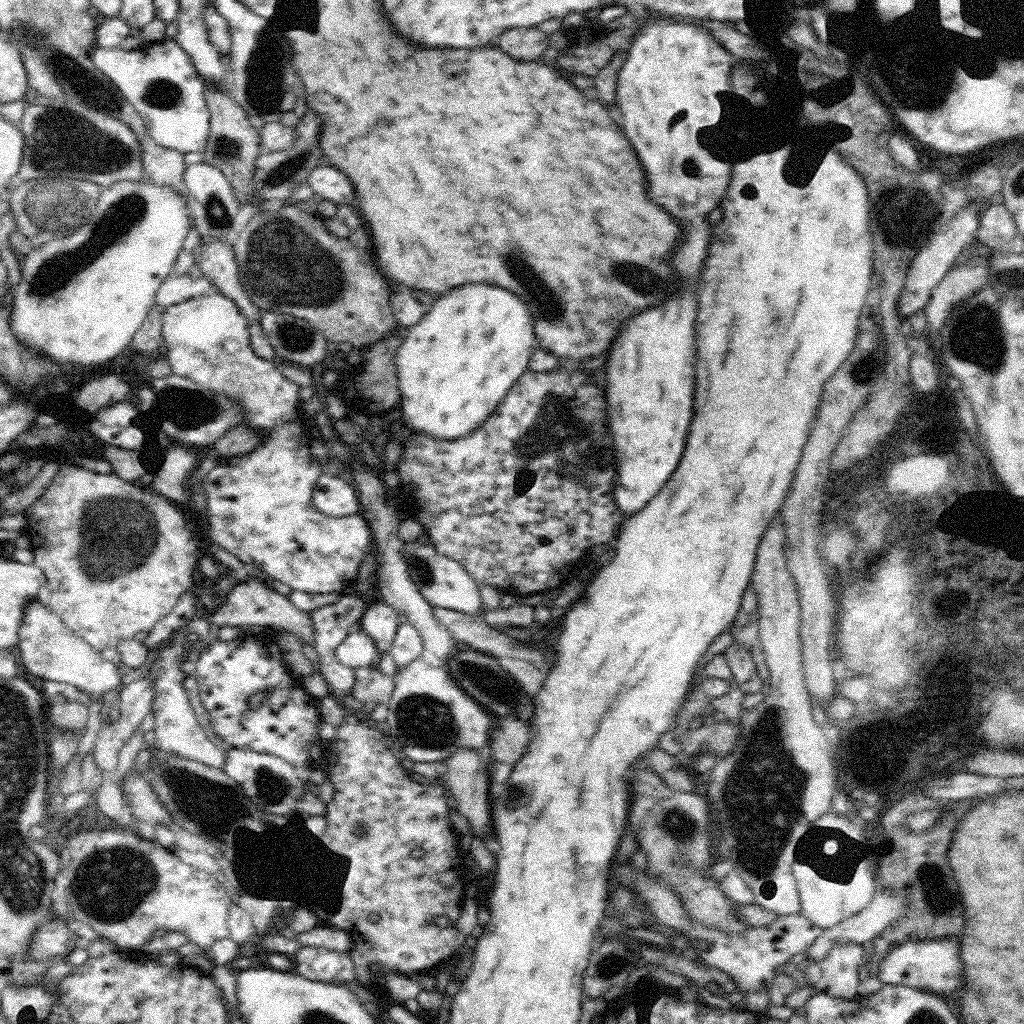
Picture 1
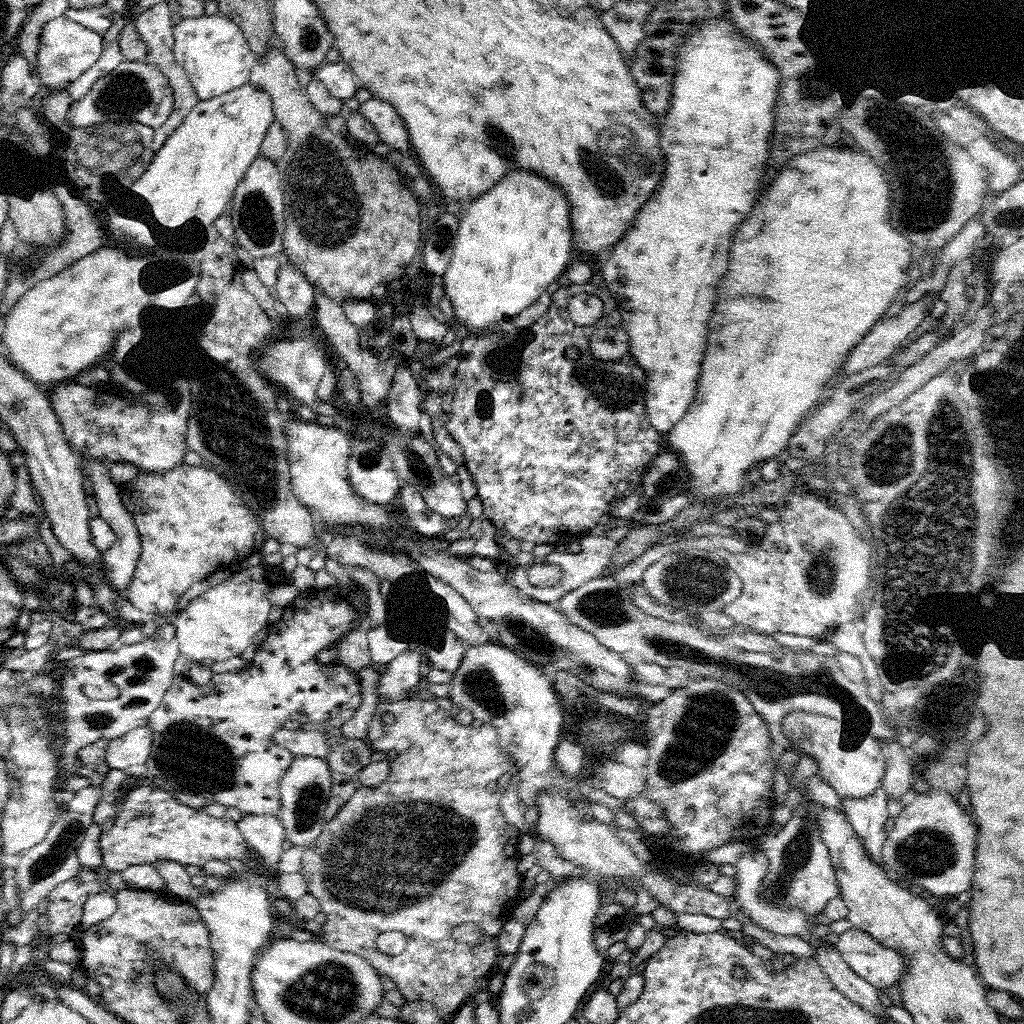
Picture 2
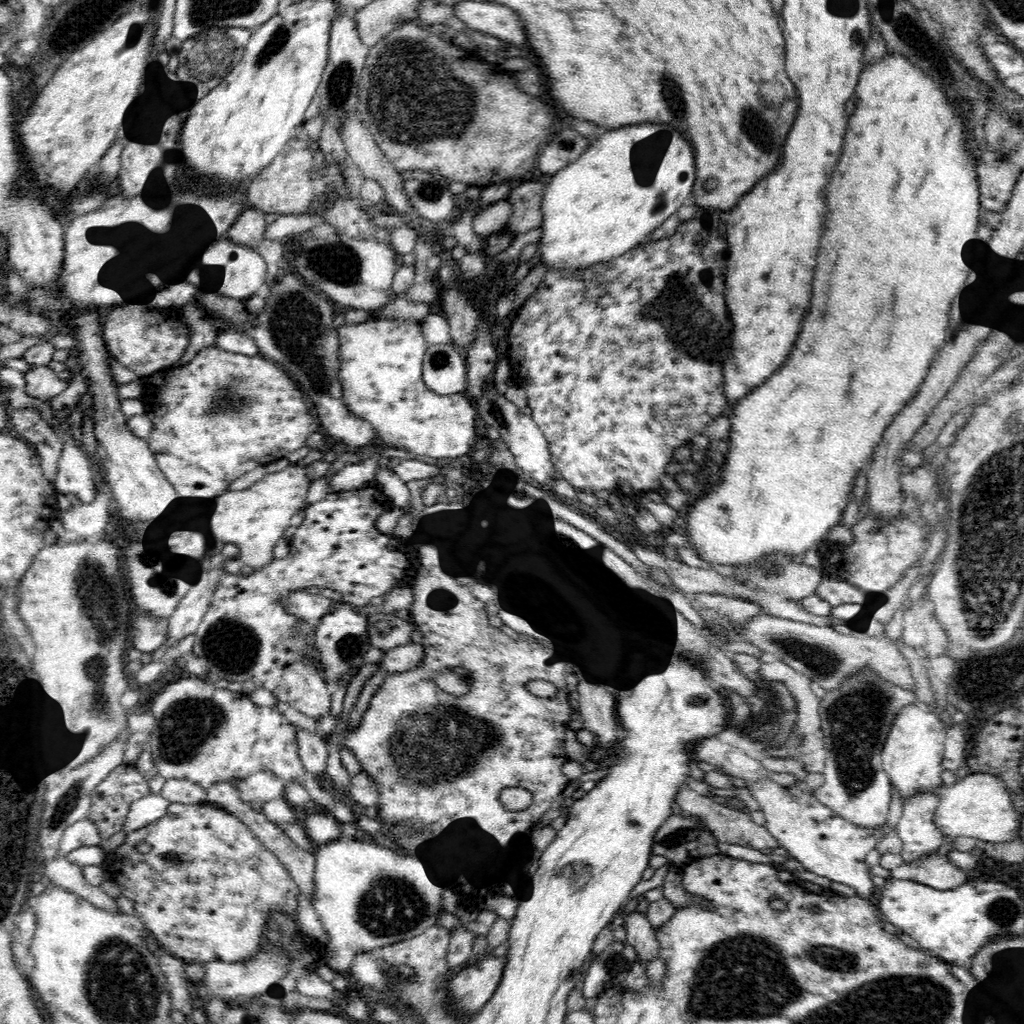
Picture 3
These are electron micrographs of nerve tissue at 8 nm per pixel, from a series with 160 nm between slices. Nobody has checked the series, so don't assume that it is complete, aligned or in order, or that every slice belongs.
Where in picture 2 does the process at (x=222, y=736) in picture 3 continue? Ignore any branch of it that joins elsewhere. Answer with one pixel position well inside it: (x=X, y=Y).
(x=155, y=829)

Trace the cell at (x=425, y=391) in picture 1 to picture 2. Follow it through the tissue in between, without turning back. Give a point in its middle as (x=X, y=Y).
(x=504, y=254)

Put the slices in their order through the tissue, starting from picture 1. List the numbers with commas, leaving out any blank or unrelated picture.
1, 3, 2

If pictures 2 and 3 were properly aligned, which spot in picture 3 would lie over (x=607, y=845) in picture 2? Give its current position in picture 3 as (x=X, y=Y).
(x=661, y=779)

